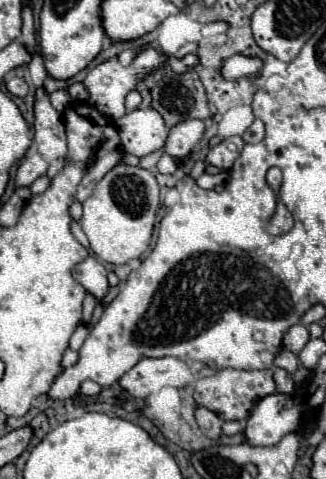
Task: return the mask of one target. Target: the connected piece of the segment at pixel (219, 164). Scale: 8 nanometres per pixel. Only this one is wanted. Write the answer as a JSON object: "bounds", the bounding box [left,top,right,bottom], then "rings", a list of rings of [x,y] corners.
{"bounds":[206,142,240,170],"rings":[[[220,142],[218,146],[212,146],[206,154],[206,162],[216,166],[216,168],[222,168],[222,170],[230,170],[234,160],[238,158],[240,150],[230,150],[228,148],[228,142]]]}

